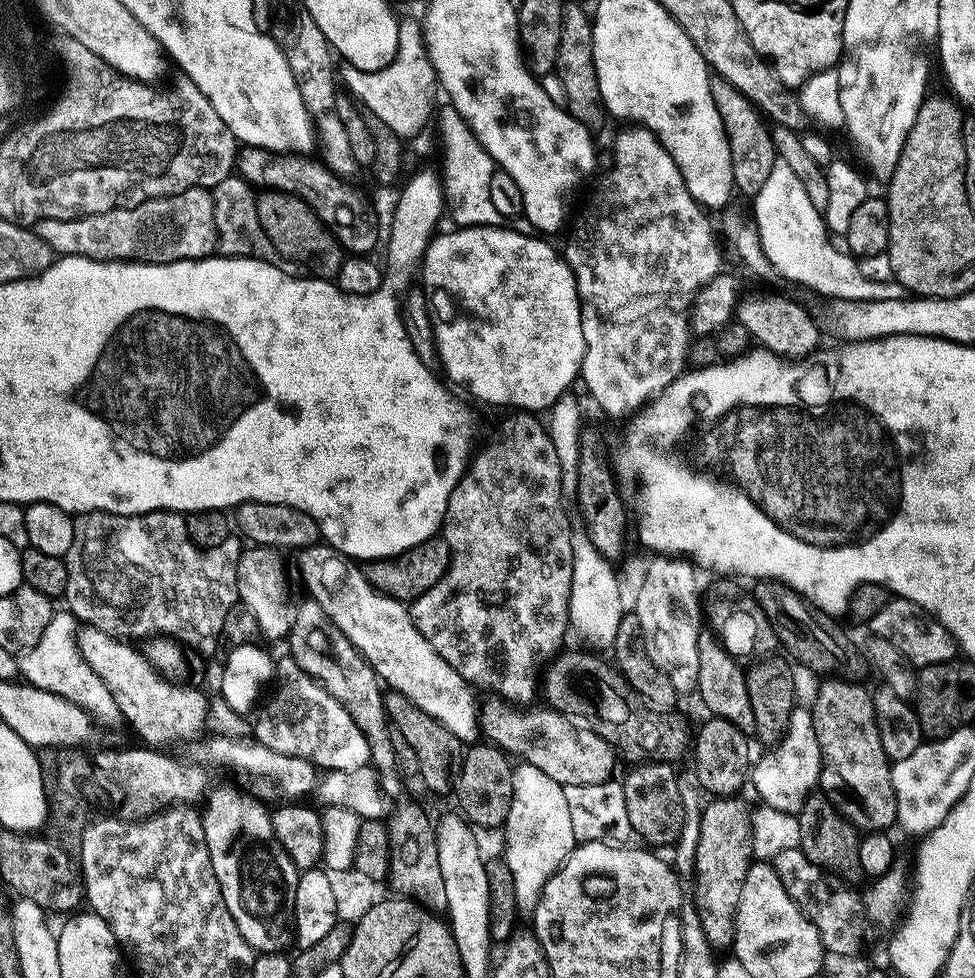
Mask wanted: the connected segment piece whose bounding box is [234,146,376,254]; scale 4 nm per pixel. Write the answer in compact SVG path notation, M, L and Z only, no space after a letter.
M241 147L236 153L235 175L251 184L253 189L288 192L307 202L316 217L329 228L340 247L348 254L372 254L376 248L376 220L368 204L351 188L349 181L336 176L327 164L319 159L293 158L288 154L276 154L261 148Z

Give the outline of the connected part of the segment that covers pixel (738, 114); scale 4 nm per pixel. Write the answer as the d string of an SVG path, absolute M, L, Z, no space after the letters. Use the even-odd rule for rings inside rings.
M712 76L712 93L714 106L718 106L718 114L722 118L722 126L726 130L726 138L730 146L730 162L734 174L734 188L747 198L754 198L766 178L770 178L770 170L774 170L776 161L776 147L772 142L772 133L765 117L759 108L748 100L746 94L739 92L730 82L721 76Z

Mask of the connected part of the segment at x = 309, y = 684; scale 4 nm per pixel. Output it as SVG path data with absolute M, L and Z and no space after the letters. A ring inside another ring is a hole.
M284 654L281 660L279 657L275 661L271 688L267 693L268 701L266 696L255 713L256 720L254 716L254 738L259 744L278 750L278 754L290 754L317 766L369 767L368 739L358 728L358 722L350 718L346 706L342 706L338 698L329 694L310 678L310 674L306 674L306 670L302 670L302 666L298 666L298 662L294 662L291 654Z

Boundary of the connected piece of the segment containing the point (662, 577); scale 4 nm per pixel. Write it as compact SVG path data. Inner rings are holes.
M657 555L648 564L644 572L644 581L636 592L636 605L634 611L638 622L642 622L642 634L646 642L646 654L670 682L674 682L674 690L678 694L692 692L698 682L698 638L702 631L702 588L700 580L696 577L697 565L687 558L678 556Z

